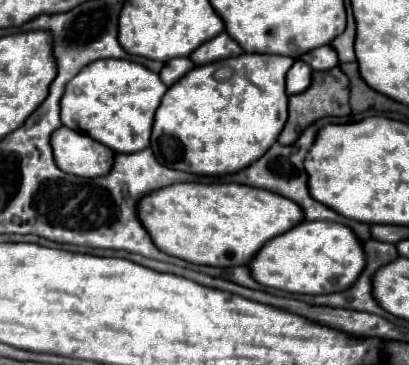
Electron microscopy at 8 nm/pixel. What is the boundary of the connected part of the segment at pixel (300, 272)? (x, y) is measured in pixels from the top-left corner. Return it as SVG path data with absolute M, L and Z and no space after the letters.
M302 222L282 236L268 240L248 270L252 278L270 288L278 288L292 294L330 294L348 290L364 268L364 250L354 232L334 222Z

